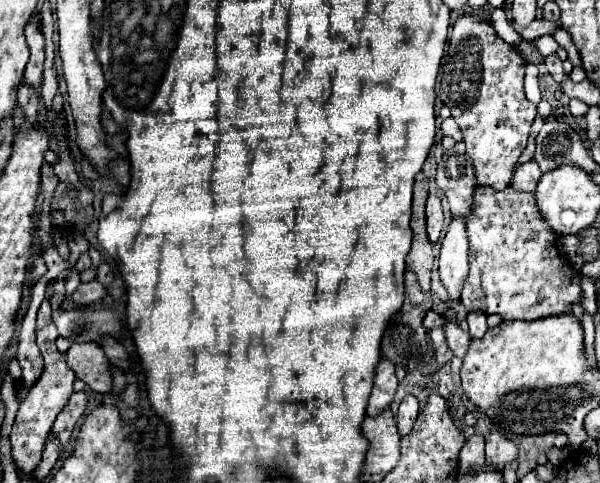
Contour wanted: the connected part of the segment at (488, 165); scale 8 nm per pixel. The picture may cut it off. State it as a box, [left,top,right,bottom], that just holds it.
[440,16,536,190]

